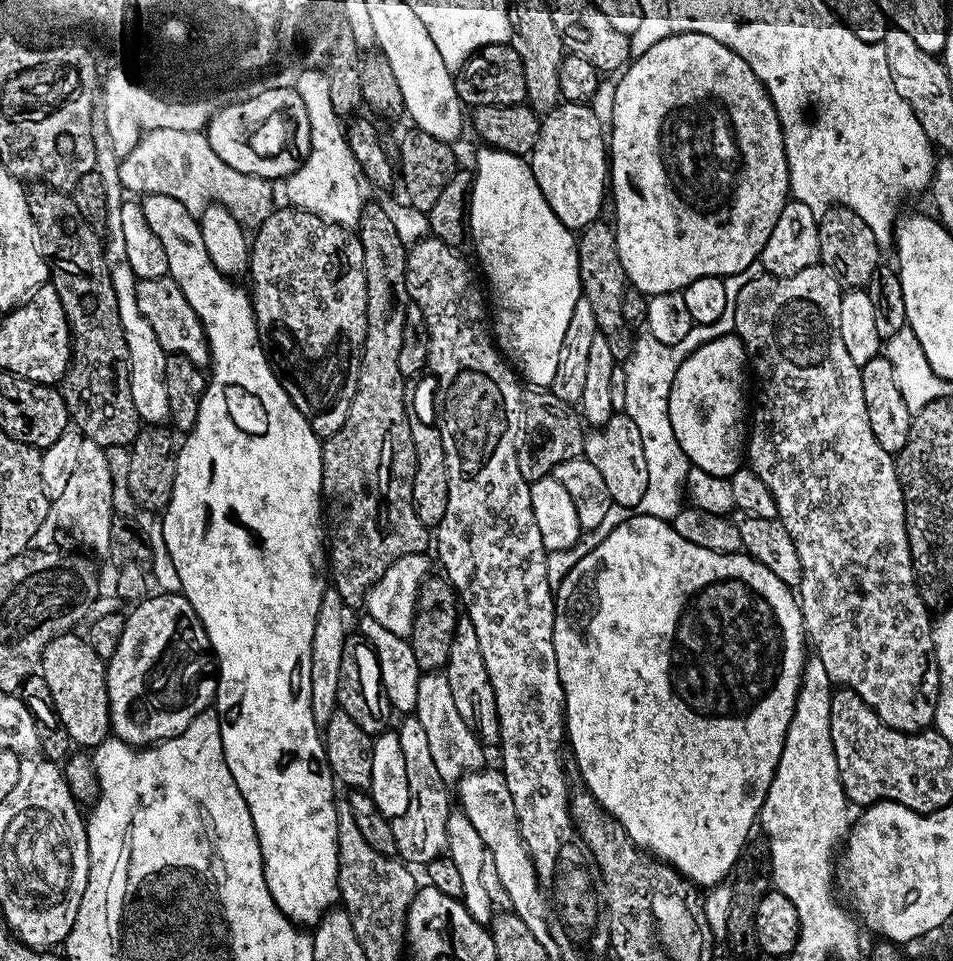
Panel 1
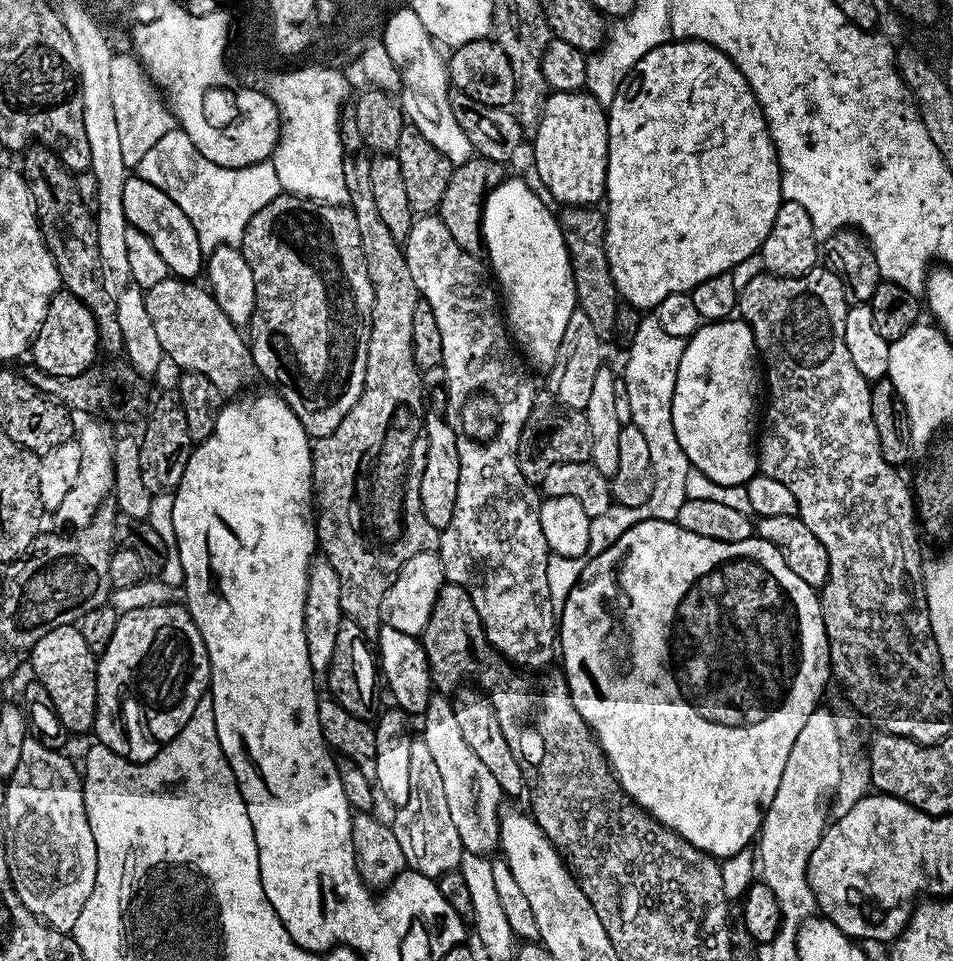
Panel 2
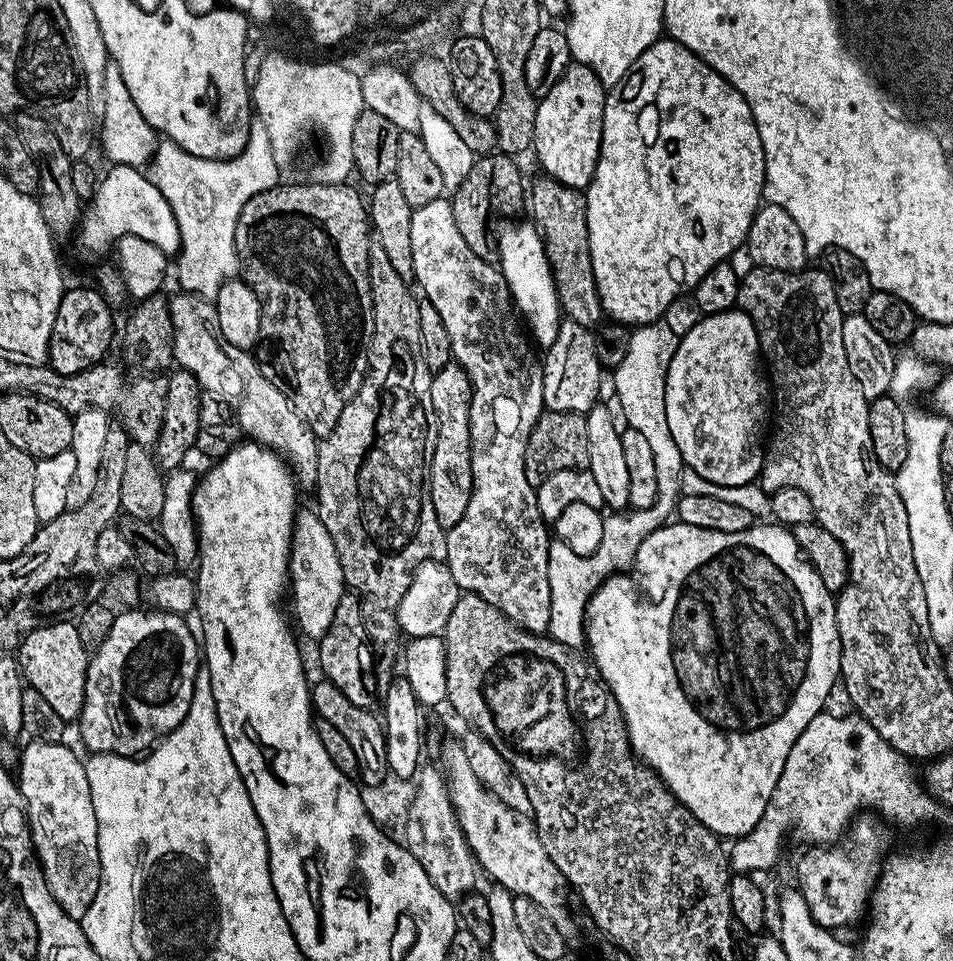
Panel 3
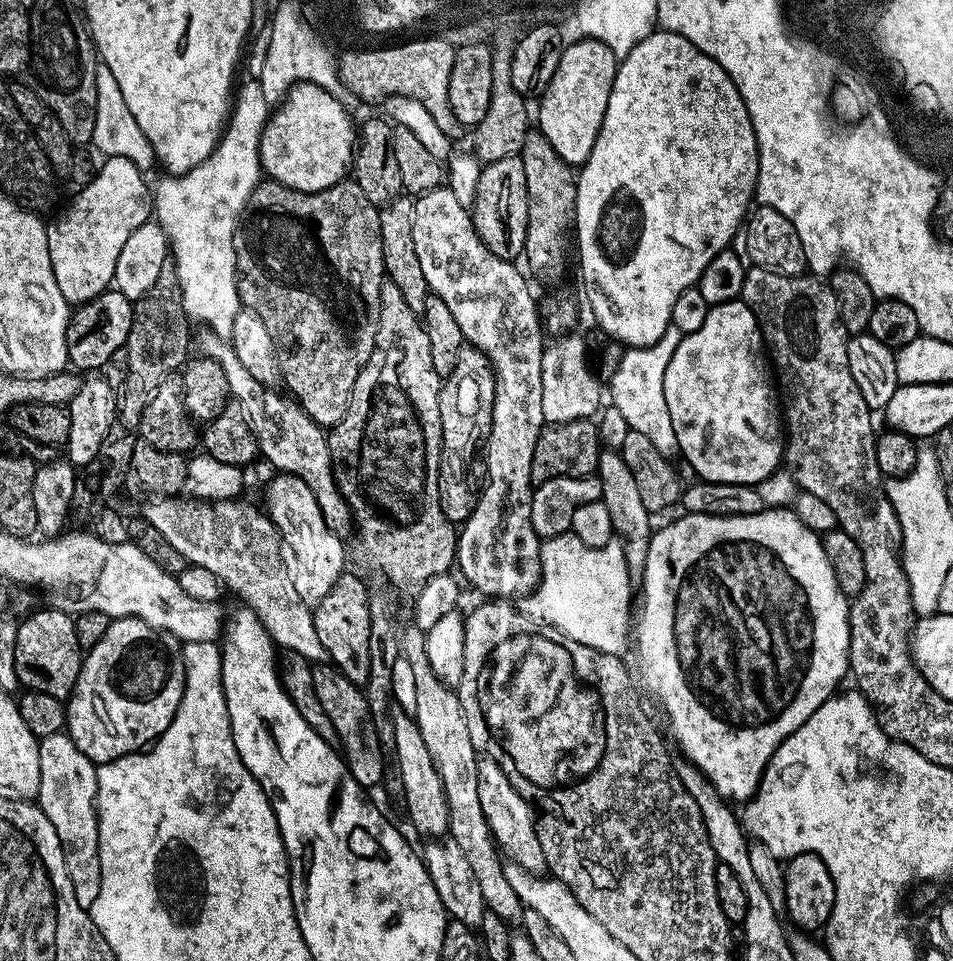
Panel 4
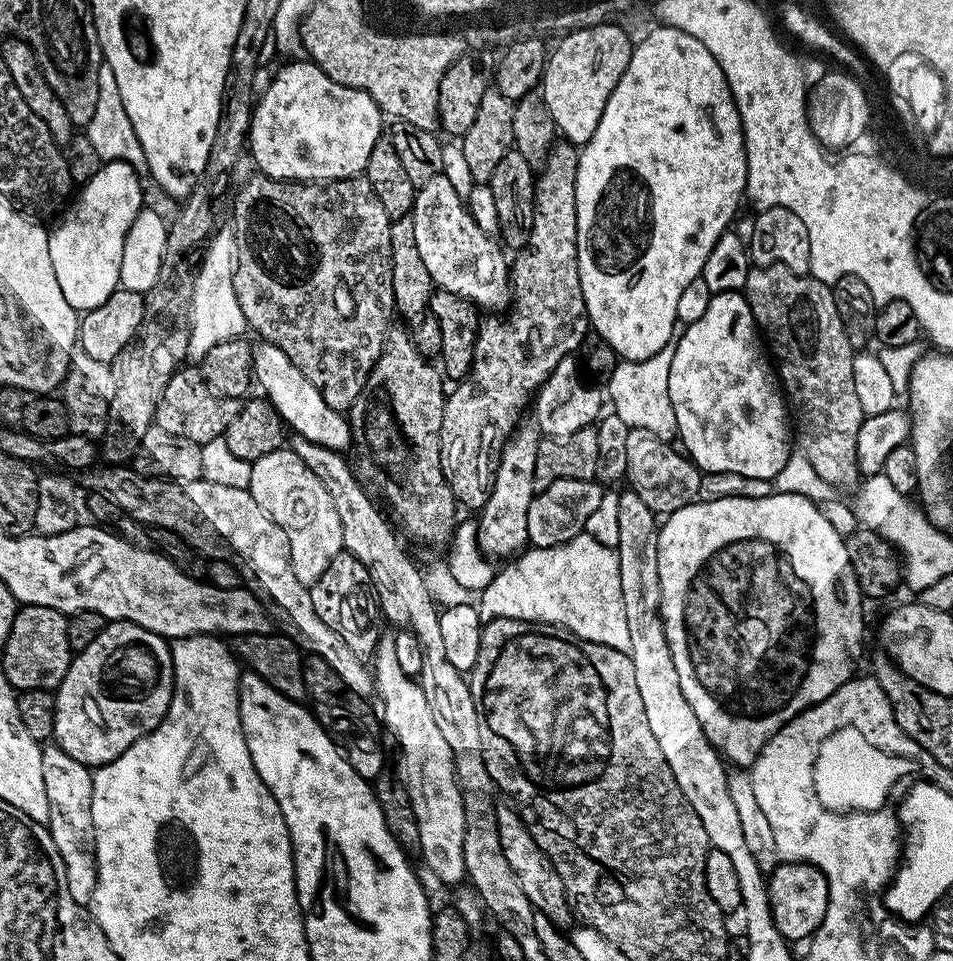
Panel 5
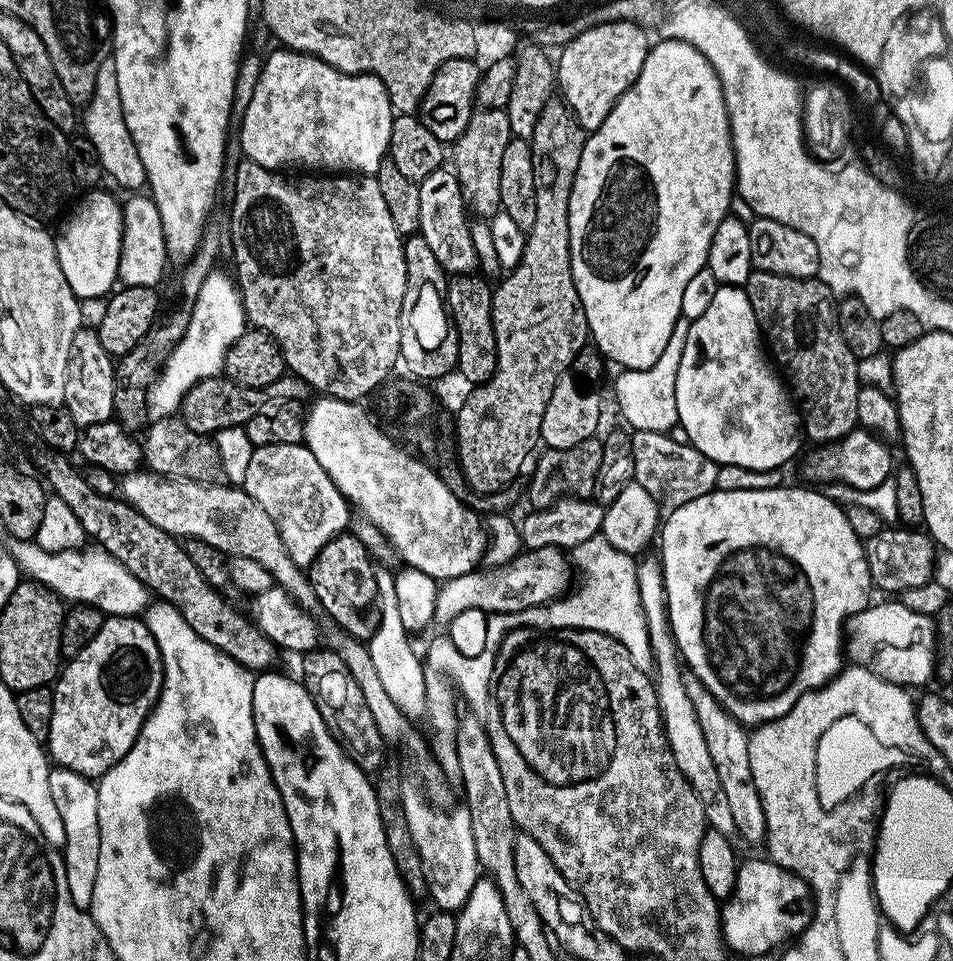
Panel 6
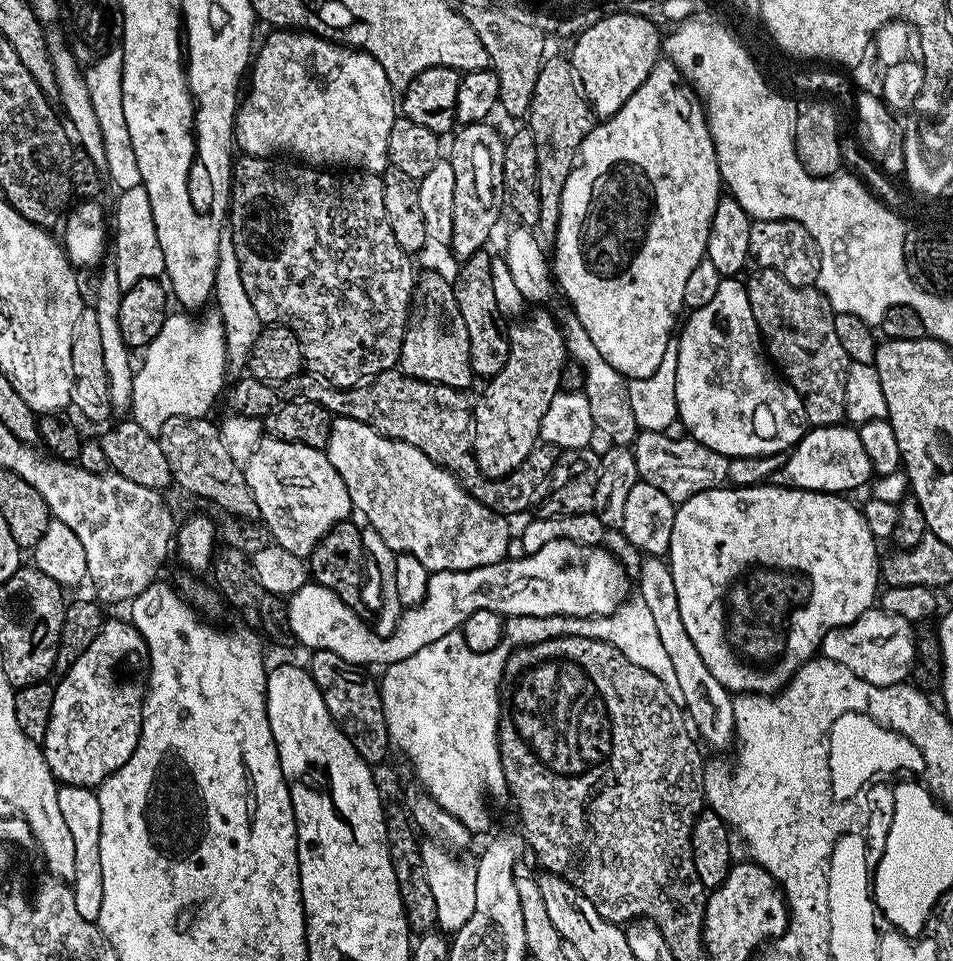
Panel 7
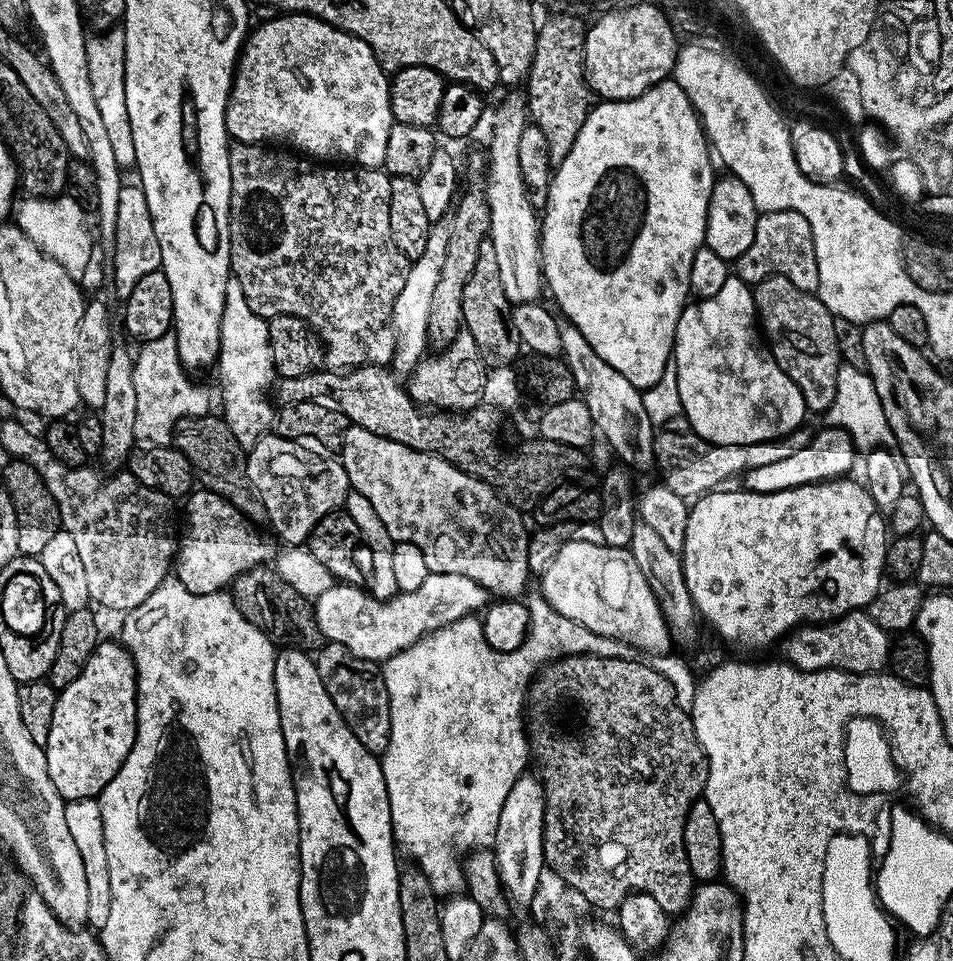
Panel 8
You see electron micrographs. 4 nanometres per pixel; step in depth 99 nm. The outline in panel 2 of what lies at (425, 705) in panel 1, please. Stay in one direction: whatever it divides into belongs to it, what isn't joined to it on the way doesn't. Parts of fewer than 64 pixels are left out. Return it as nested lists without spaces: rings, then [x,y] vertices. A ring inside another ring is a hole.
[[[436,694],[429,699],[428,709],[422,713],[424,732],[422,739],[430,750],[438,766],[439,775],[446,790],[447,805],[450,806],[451,821],[461,839],[465,853],[482,856],[495,853],[500,835],[500,818],[502,793],[494,774],[478,759],[478,754],[470,750],[470,746],[462,738],[462,730],[458,727],[458,718],[454,714],[451,699],[444,694]]]

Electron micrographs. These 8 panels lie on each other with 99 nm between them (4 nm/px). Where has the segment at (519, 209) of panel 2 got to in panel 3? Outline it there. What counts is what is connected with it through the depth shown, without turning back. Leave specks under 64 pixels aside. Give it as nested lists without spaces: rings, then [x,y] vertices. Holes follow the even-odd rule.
[[[516,222],[505,223],[508,225],[502,230],[499,229],[498,232],[500,249],[498,267],[504,276],[504,281],[508,284],[509,292],[512,293],[513,305],[522,317],[531,339],[537,345],[540,343],[541,349],[546,350],[552,345],[554,338],[558,338],[558,330],[562,323],[554,274],[550,270],[550,262],[546,258],[544,239],[541,238],[540,231],[536,229],[535,224],[531,222],[512,223]]]

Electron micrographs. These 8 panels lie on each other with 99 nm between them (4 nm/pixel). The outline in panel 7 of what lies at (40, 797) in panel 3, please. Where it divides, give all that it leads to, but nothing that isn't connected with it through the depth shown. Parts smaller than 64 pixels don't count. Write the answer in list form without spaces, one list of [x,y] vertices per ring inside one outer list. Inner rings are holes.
[[[69,784],[57,787],[58,811],[70,829],[74,841],[74,878],[70,887],[74,894],[74,906],[82,918],[96,922],[102,914],[102,806],[100,797],[93,789],[79,788]]]

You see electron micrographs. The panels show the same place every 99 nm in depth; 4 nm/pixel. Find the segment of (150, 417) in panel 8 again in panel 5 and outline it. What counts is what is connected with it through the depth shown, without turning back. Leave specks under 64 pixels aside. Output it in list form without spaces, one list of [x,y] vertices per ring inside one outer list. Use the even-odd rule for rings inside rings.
[[[225,226],[216,231],[204,250],[204,259],[196,269],[194,282],[194,298],[192,299],[192,329],[188,343],[187,359],[198,362],[207,352],[214,350],[218,342],[235,340],[246,332],[242,306],[238,306],[238,294],[234,294],[234,270],[238,242],[235,231]]]

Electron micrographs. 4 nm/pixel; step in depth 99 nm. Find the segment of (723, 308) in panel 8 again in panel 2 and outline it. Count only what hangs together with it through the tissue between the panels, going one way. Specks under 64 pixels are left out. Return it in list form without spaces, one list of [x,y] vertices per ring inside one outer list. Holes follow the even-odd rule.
[[[739,318],[701,323],[698,331],[688,337],[678,366],[672,399],[672,425],[678,446],[682,446],[689,465],[695,471],[697,468],[706,479],[713,480],[713,485],[738,488],[747,484],[751,476],[757,475],[758,444],[754,437],[758,432],[756,399],[759,396],[761,399],[762,376],[758,371],[756,339],[750,326]]]

